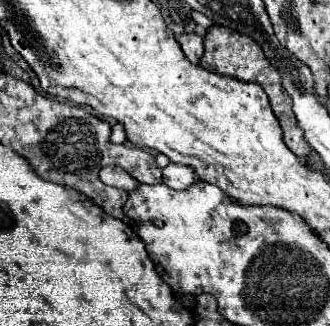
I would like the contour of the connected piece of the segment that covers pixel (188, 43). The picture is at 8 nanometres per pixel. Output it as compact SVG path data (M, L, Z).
M184 34L178 38L180 42L180 48L184 52L184 56L192 62L192 64L198 64L204 48L202 48L202 38L198 34Z

